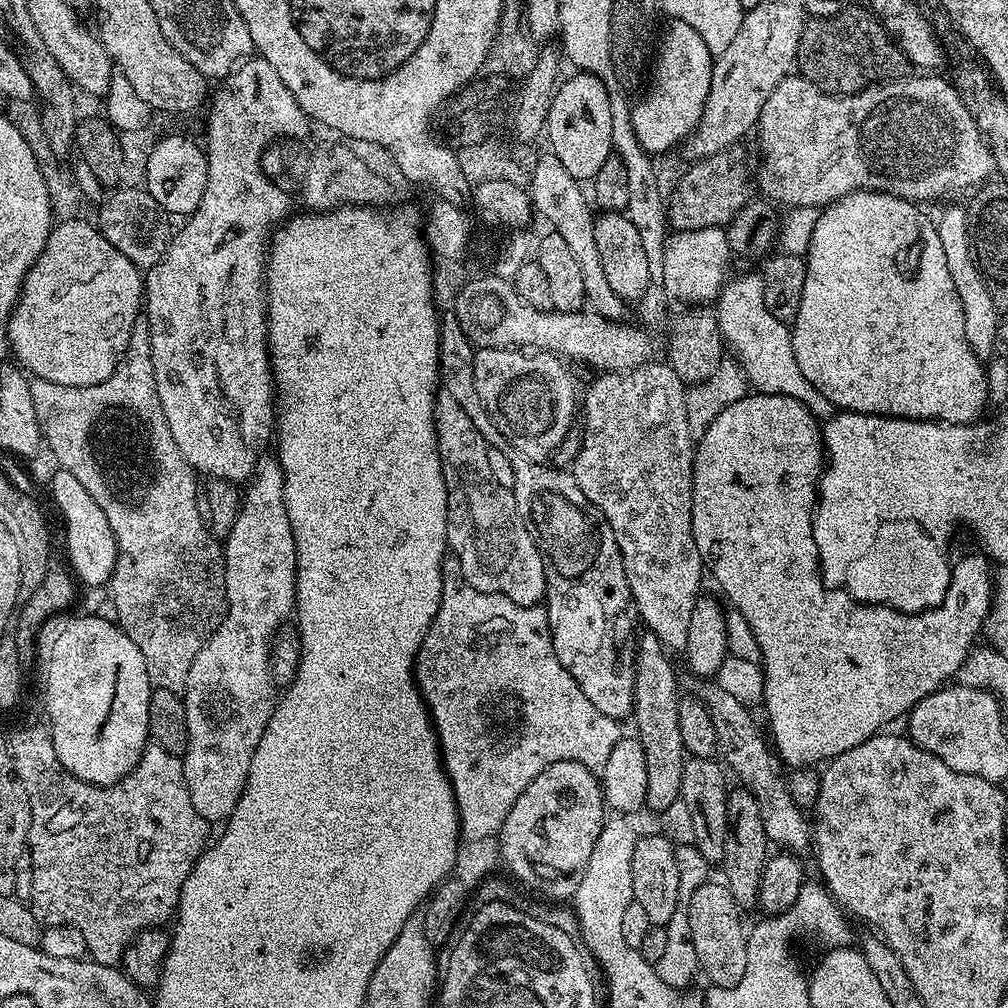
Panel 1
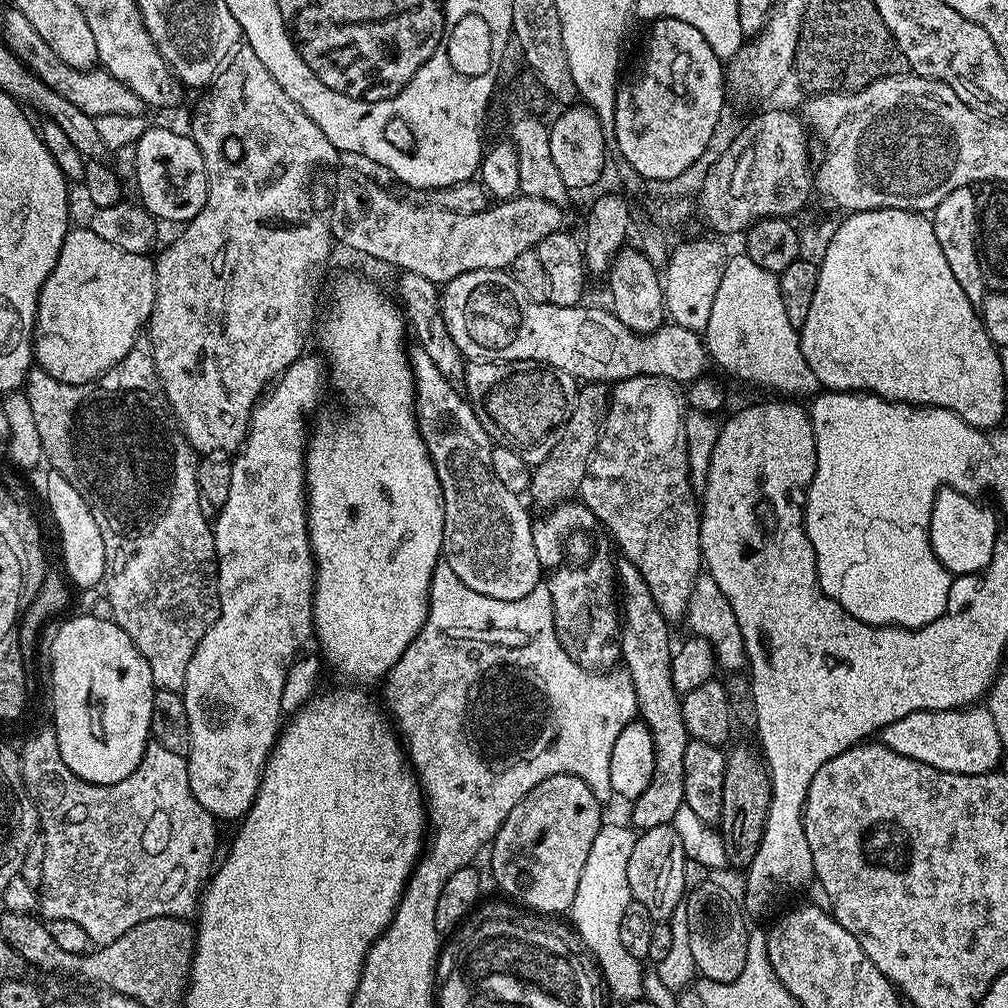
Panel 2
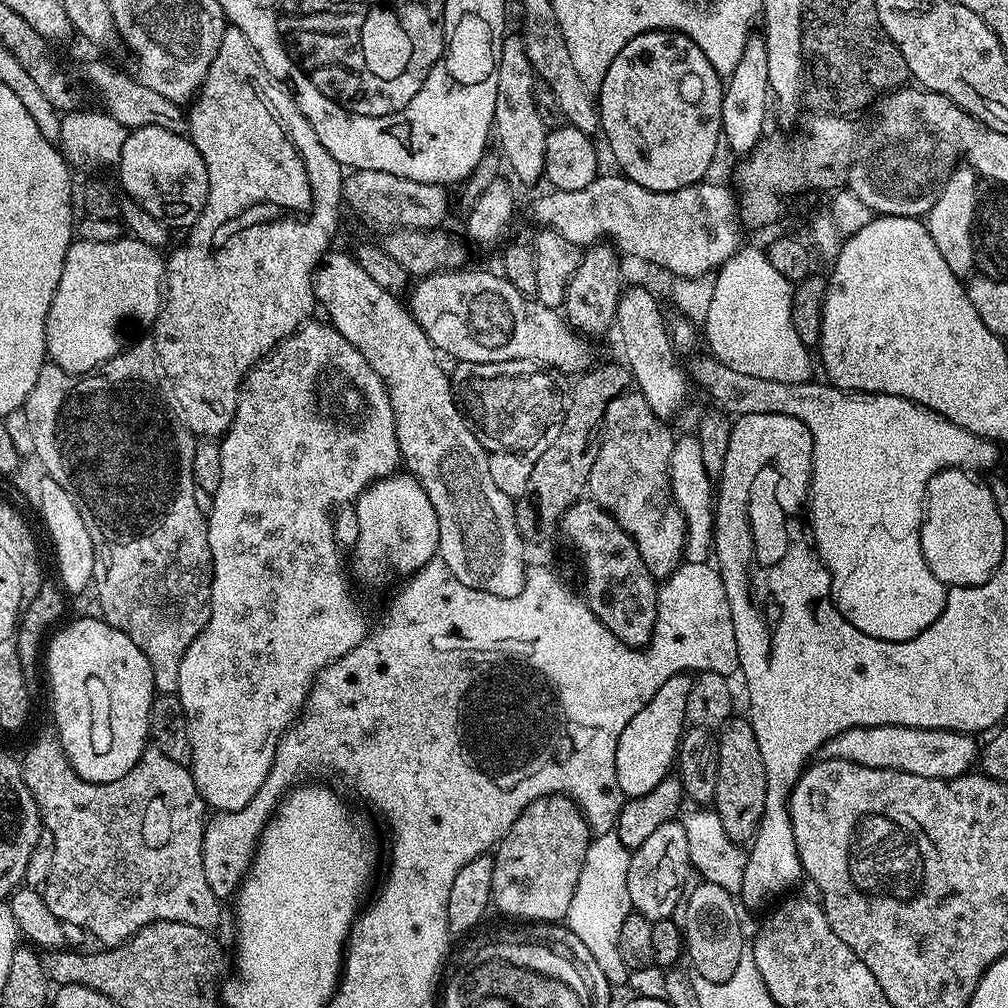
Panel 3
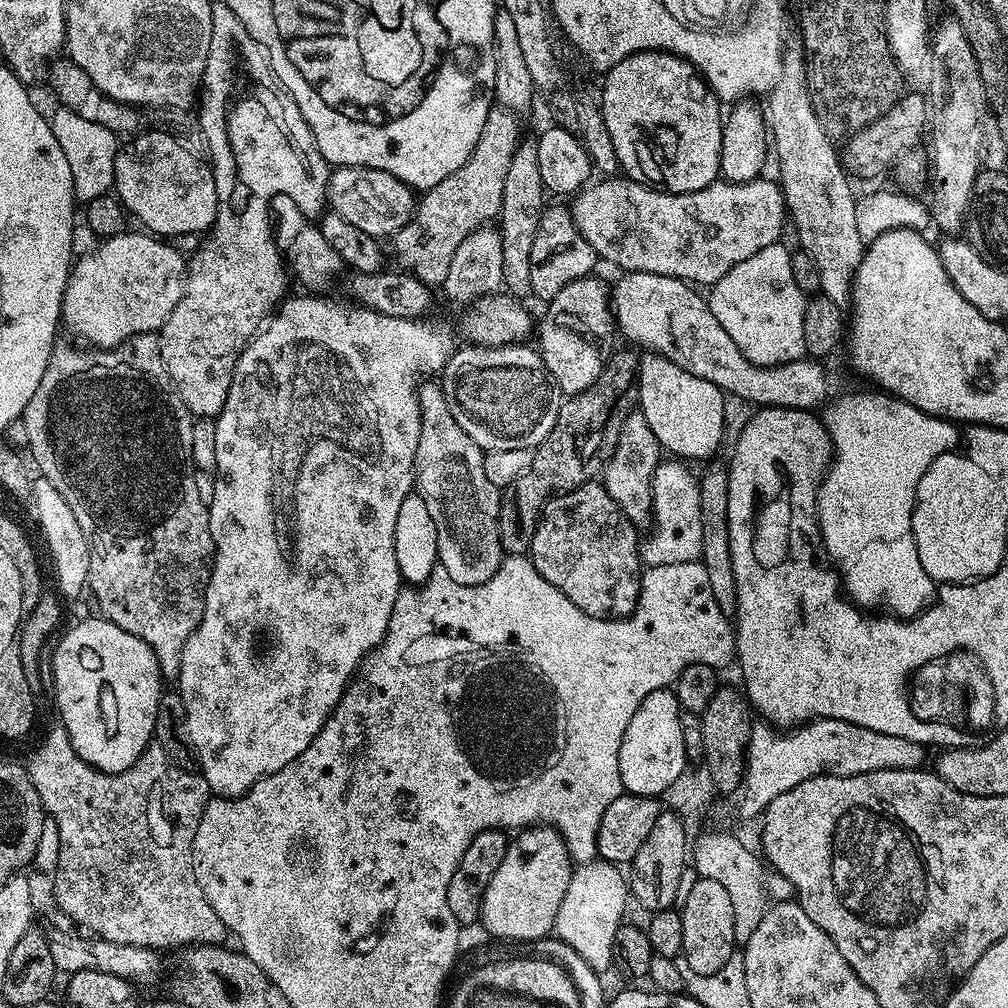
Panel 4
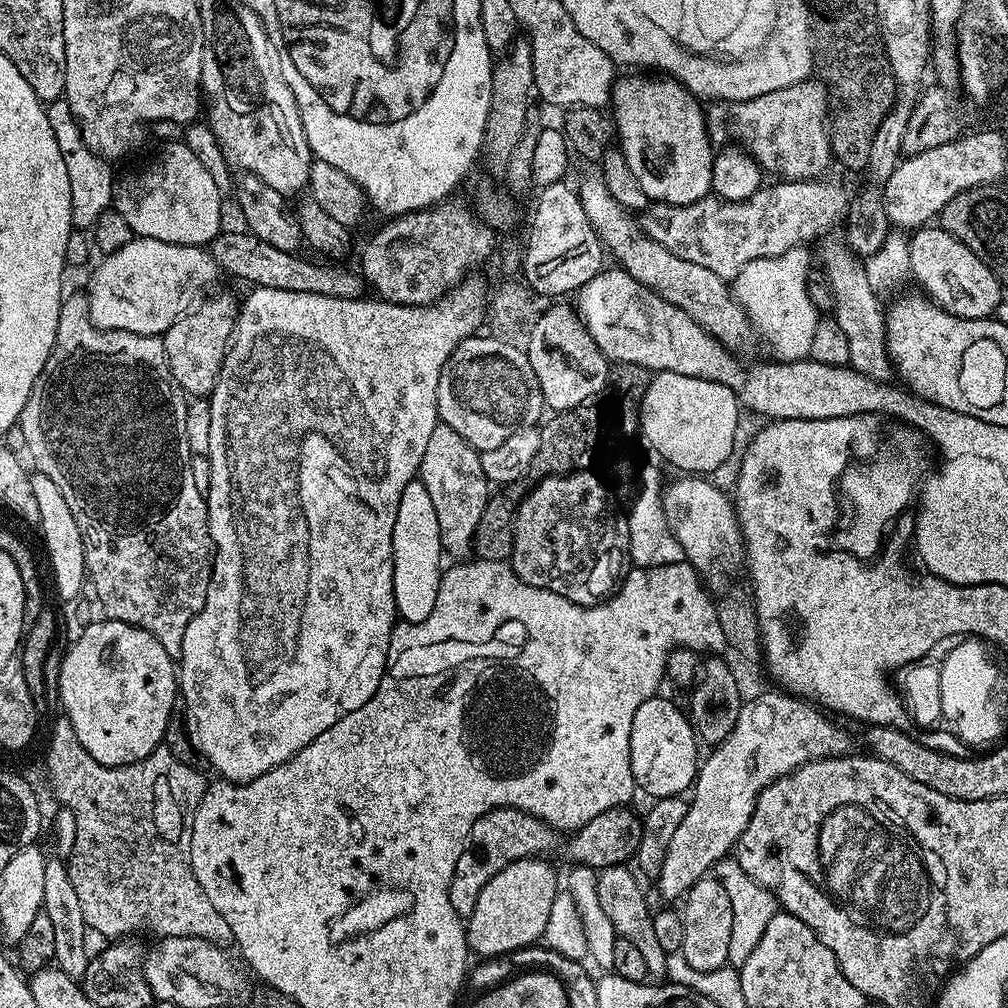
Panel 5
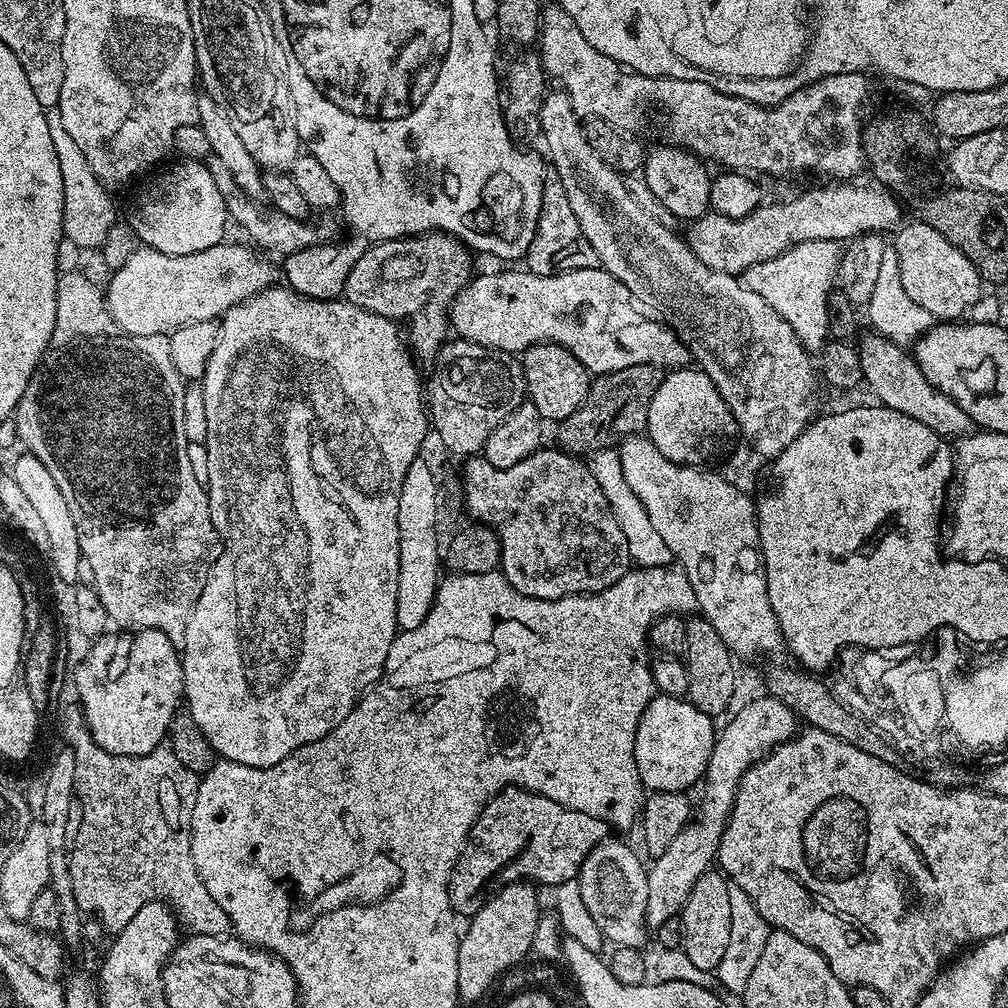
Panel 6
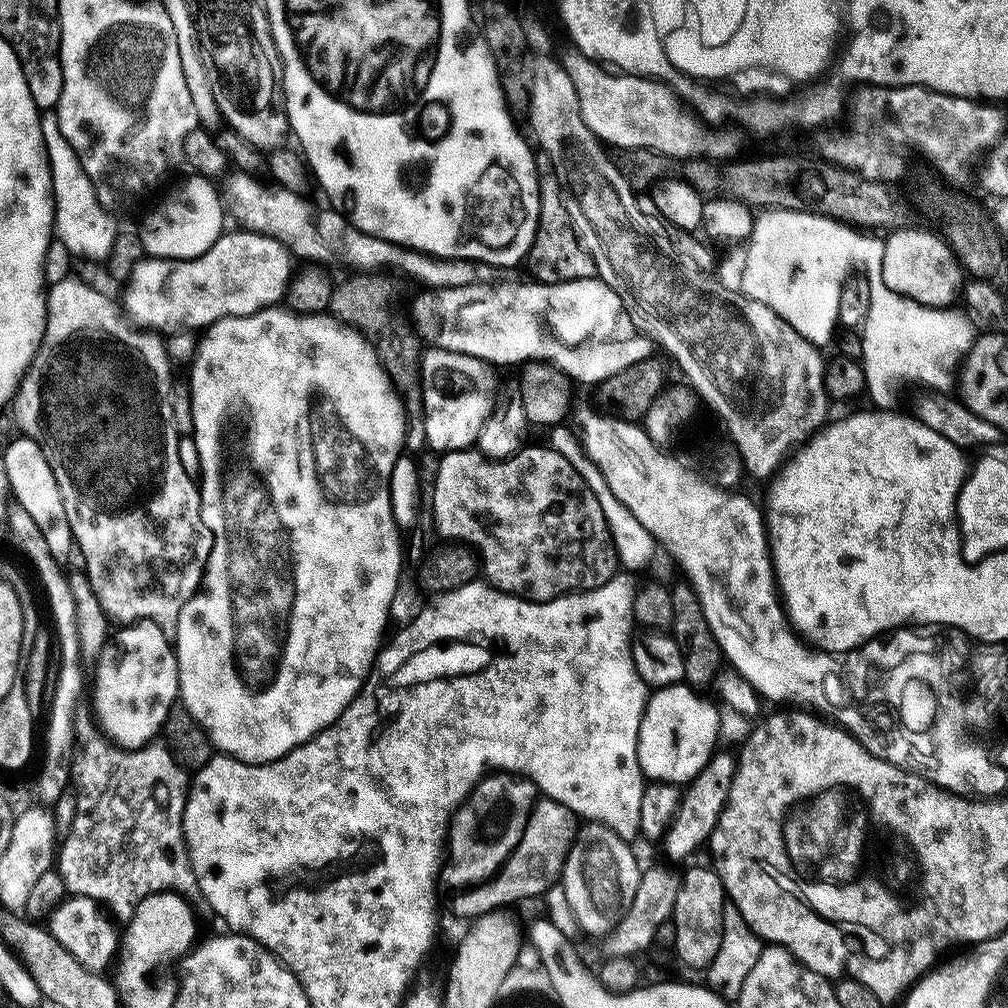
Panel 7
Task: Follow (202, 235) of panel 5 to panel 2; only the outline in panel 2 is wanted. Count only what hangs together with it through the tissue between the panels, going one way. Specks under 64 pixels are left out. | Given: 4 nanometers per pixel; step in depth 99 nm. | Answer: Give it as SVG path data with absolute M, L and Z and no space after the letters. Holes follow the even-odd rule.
M149 126L140 135L140 139L134 145L136 151L136 188L140 191L139 203L154 216L157 221L176 220L180 212L192 214L197 211L198 201L201 199L201 190L208 187L208 171L200 159L198 146L193 142L191 135L180 132L171 132L168 128L156 128Z

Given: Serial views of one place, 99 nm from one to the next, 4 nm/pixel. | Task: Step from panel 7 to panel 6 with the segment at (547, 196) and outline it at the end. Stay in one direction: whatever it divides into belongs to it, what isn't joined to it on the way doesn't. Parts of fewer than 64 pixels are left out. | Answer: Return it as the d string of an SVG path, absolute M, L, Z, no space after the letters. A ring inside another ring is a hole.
M555 178L543 181L540 188L540 213L534 230L534 238L526 253L527 271L539 276L556 276L559 272L573 272L597 267L594 246L578 226L578 218L574 218L574 209L570 206L570 198L566 198L566 190L562 182Z

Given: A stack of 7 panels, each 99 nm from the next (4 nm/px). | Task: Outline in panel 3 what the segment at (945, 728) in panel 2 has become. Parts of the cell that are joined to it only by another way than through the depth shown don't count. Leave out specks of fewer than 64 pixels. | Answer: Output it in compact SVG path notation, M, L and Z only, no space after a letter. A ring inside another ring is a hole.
M874 726L851 728L838 733L828 741L826 752L833 760L849 760L858 766L889 768L899 772L918 774L922 778L952 780L963 776L968 768L977 763L978 744L967 732L952 732L950 729L922 729L910 726Z

